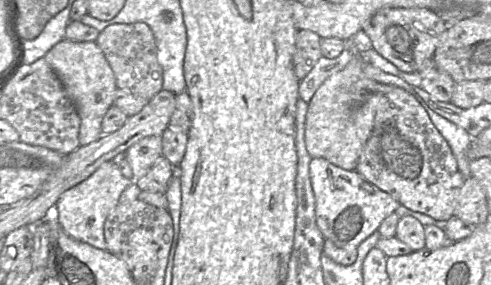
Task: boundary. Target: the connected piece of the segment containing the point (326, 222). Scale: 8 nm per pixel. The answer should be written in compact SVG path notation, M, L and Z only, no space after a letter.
M324 158L311 159L310 179L317 225L326 239L341 248L357 248L362 241L378 231L382 221L401 205L355 170L342 169Z

